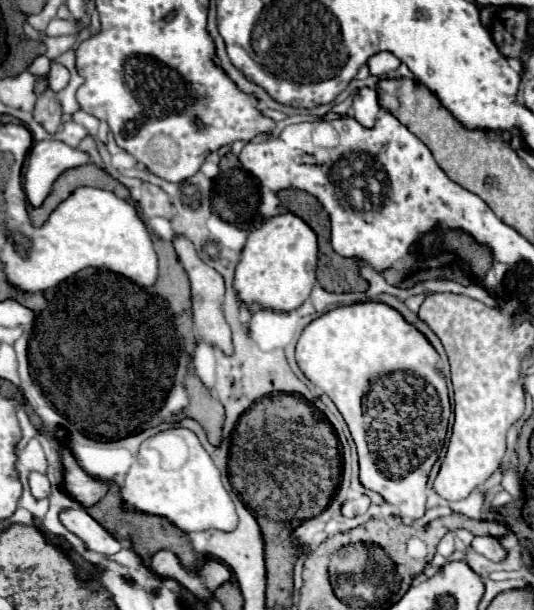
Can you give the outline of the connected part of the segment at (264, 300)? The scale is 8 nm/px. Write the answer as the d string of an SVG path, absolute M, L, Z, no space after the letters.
M292 213L270 217L248 235L236 267L234 291L244 305L258 305L272 311L294 311L310 297L312 275L316 277L316 263L316 233Z

